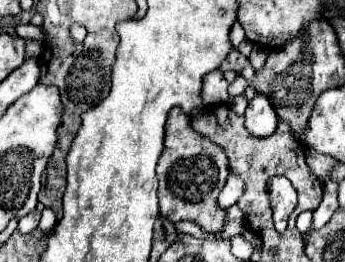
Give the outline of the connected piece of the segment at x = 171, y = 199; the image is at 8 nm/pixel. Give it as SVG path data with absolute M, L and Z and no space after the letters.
M172 108L168 114L164 152L158 160L156 174L160 180L160 214L164 218L172 222L194 220L208 234L220 234L224 230L226 210L218 206L218 194L228 176L228 158L218 144L192 128L190 118L180 108Z

